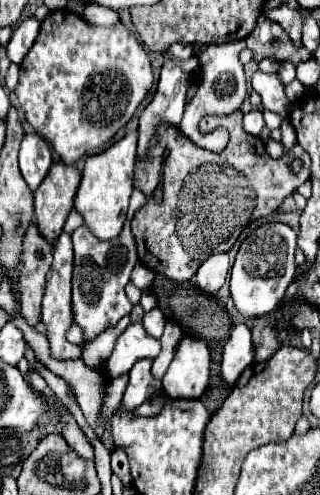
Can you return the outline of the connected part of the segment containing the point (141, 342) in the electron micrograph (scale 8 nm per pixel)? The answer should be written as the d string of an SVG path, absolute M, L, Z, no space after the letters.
M130 324L122 336L118 338L118 344L114 346L112 356L106 362L106 378L116 378L128 374L132 364L140 358L156 358L160 354L160 340L148 336L142 328L142 324Z

